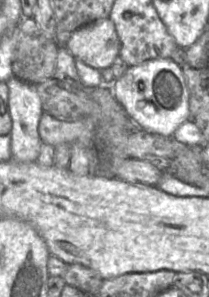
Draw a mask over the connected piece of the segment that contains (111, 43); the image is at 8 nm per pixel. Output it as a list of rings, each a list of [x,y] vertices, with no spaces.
[[[110,18],[99,19],[73,32],[66,44],[67,50],[75,60],[81,60],[86,65],[97,70],[111,67],[119,57],[121,43],[114,23]]]

